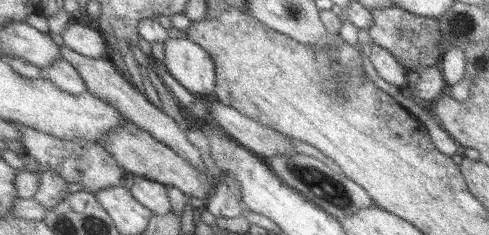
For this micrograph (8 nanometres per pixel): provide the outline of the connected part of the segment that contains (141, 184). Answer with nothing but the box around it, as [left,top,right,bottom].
[127,176,171,215]

